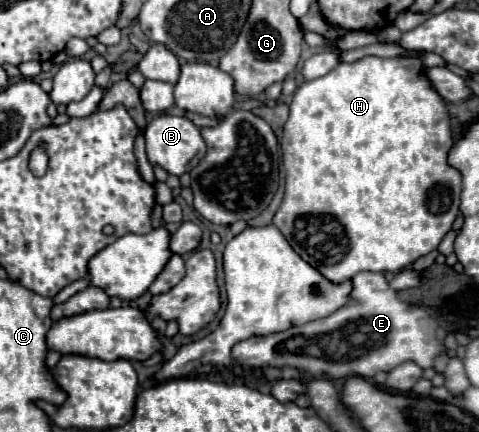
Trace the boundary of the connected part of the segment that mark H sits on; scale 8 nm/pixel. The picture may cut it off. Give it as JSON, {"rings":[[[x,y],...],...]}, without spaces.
{"rings":[[[364,56],[352,64],[342,62],[330,74],[320,76],[316,80],[304,82],[292,98],[290,116],[284,124],[282,134],[282,154],[286,166],[286,186],[284,198],[274,214],[274,226],[284,234],[290,246],[314,268],[318,268],[326,278],[332,282],[346,282],[354,278],[358,272],[400,272],[408,268],[420,256],[436,250],[442,236],[452,228],[458,212],[460,212],[460,192],[462,192],[462,176],[460,172],[448,164],[448,152],[454,144],[450,114],[446,110],[444,98],[434,90],[432,82],[426,76],[426,66],[418,58],[398,56],[398,58],[378,58],[378,56]]]}

